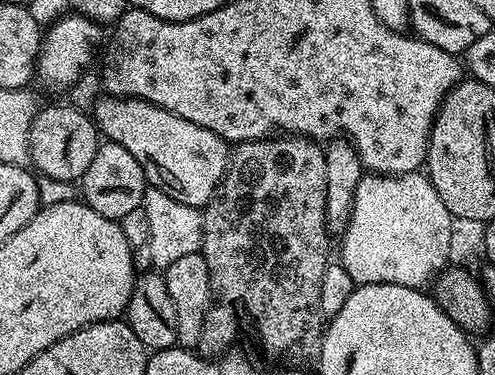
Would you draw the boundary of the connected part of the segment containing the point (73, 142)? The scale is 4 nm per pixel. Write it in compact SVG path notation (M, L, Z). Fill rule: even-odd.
M48 105L37 112L28 132L28 156L37 174L55 181L79 182L98 144L95 120L72 105ZM97 137L97 138L96 138Z

